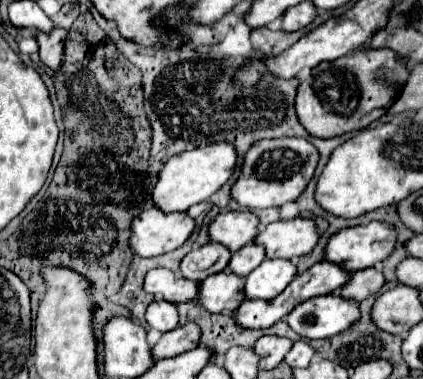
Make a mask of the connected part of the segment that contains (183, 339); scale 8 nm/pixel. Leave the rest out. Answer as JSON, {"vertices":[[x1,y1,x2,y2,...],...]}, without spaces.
{"vertices":[[187,322,167,334,161,336,161,340,153,346,153,356,157,358,171,358,177,354,183,354,199,344,199,326,195,322]]}

